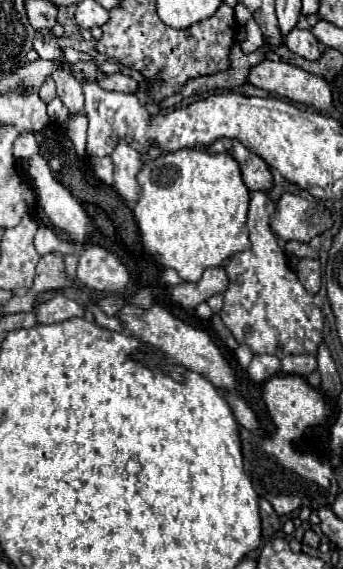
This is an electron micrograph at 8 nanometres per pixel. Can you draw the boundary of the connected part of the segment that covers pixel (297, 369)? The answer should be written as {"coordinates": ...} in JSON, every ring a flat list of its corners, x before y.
{"coordinates":[[287,355,281,361,281,371,287,375,299,375,307,377,317,369,317,359,311,355]]}

